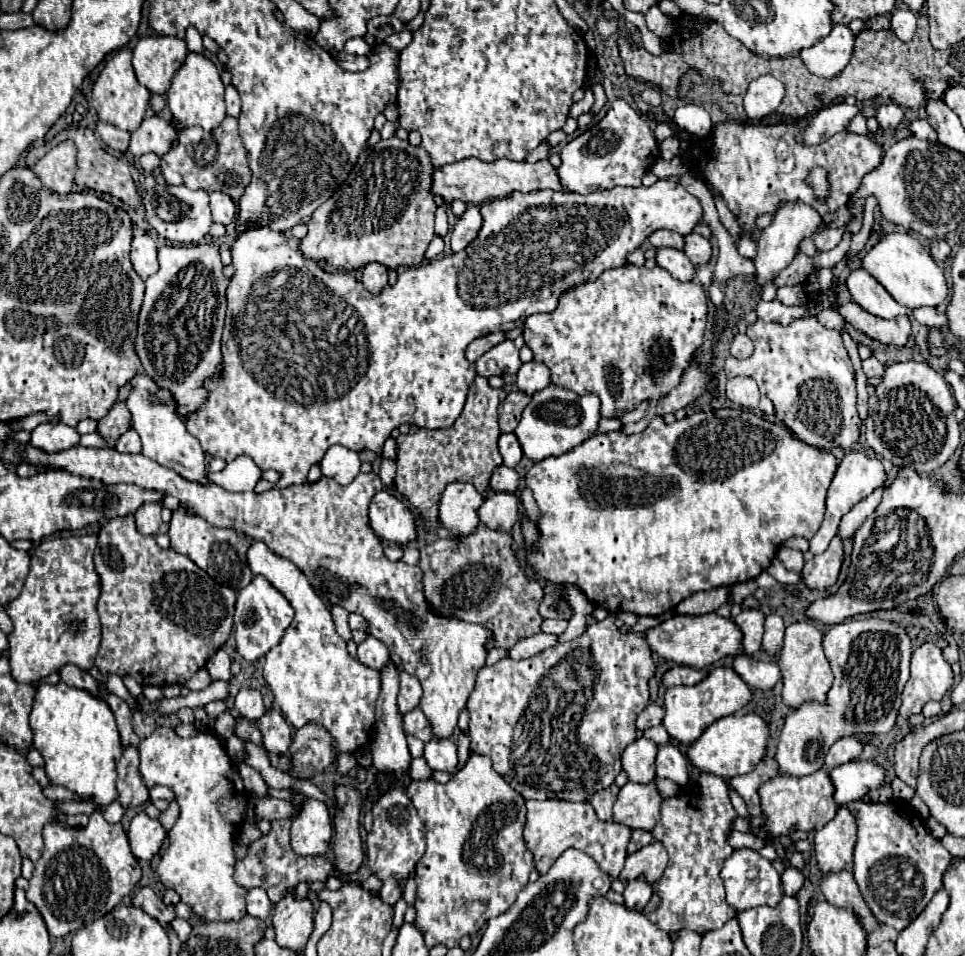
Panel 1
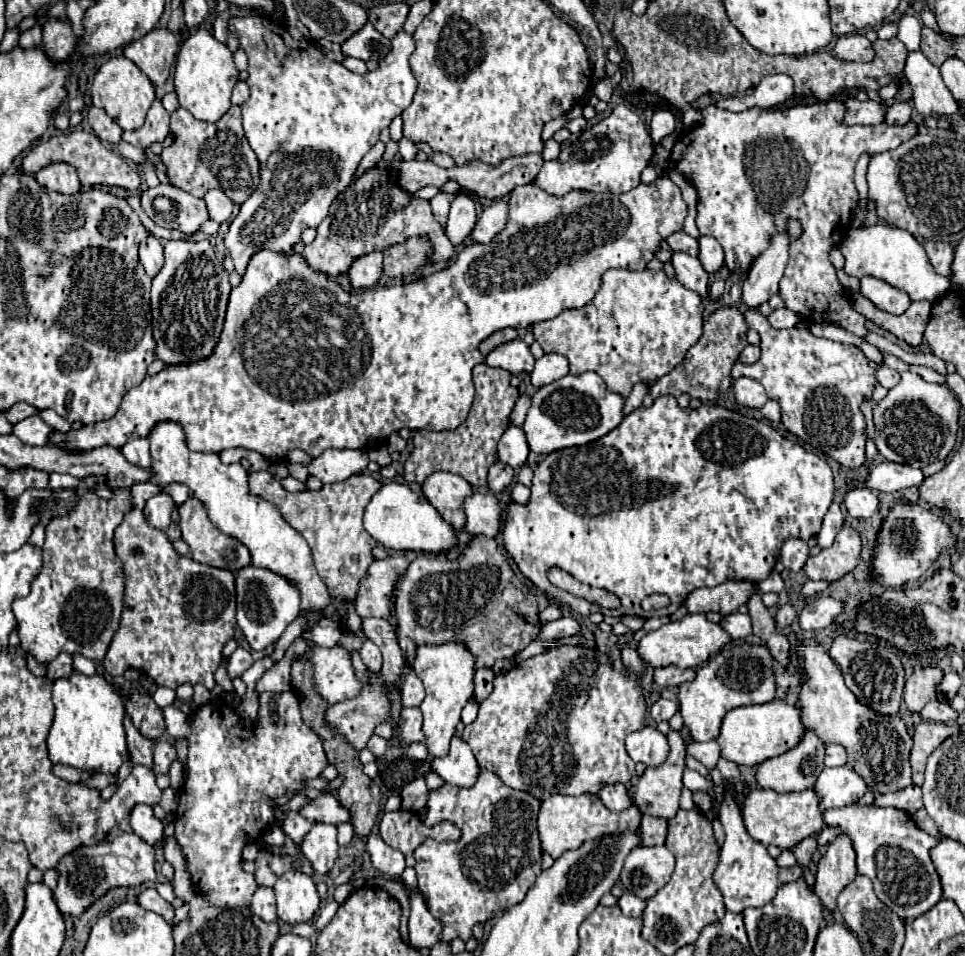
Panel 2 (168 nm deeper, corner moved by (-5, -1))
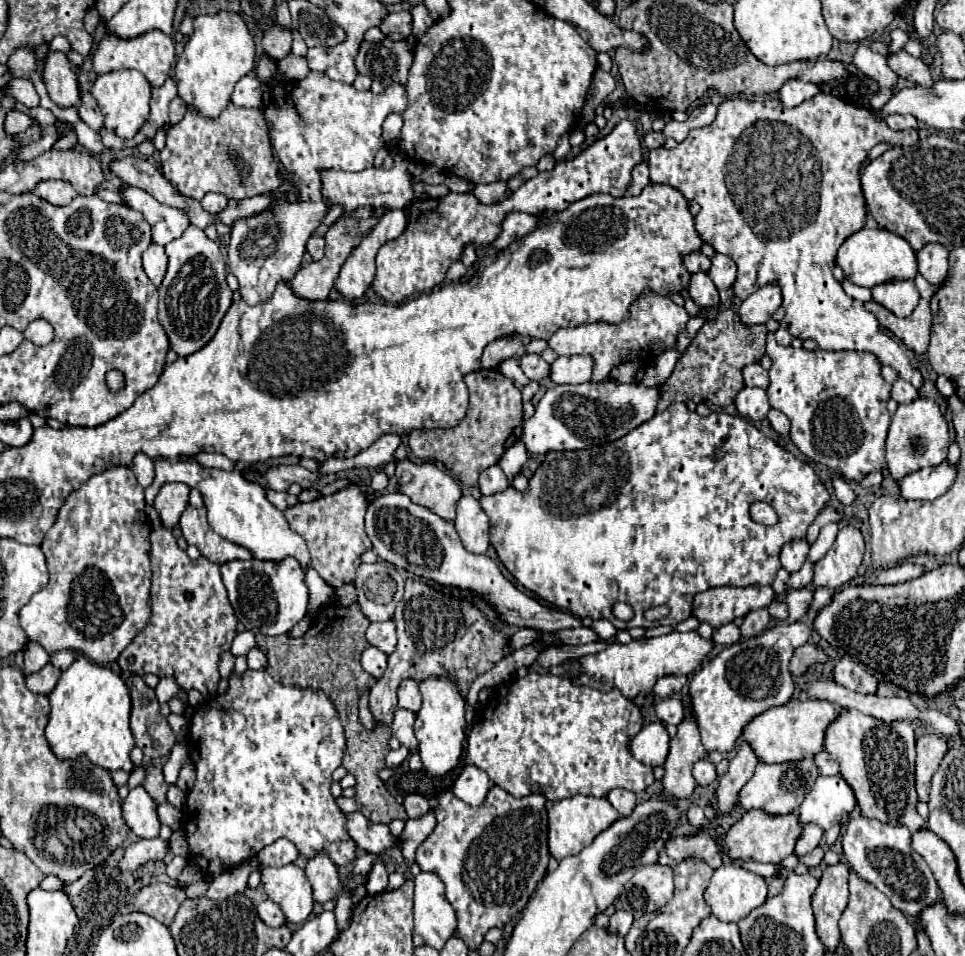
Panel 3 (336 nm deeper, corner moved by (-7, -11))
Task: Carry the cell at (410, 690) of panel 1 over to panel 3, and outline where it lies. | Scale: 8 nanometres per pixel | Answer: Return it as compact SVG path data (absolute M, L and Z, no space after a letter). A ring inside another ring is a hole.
M405 680L397 692L399 696L399 708L407 708L411 712L421 710L421 692L419 684L415 680Z

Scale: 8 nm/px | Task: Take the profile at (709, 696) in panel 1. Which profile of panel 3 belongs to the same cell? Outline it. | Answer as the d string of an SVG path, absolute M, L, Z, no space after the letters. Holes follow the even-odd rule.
M803 622L781 624L765 630L755 638L727 646L693 676L689 686L693 716L701 732L701 742L707 752L731 752L743 726L757 714L783 706L793 694L793 680L787 664L793 650L811 638L811 626Z

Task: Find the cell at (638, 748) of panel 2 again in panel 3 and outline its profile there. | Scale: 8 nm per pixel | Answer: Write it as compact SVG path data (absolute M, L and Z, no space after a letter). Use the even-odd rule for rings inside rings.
M661 722L645 724L631 740L631 754L647 766L663 766L669 754L669 734Z

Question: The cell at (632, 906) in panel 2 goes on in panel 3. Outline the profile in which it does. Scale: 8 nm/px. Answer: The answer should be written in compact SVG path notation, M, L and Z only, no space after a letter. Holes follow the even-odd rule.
M617 910L613 916L611 916L611 922L609 922L609 928L611 932L617 932L621 936L625 936L629 932L633 924L633 914L631 912L625 912L625 910Z

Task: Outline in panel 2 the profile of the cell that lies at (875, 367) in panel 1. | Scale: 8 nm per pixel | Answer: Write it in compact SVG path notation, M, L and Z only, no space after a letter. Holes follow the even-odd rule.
M881 364L881 368L877 370L877 380L879 380L879 384L881 384L883 388L887 388L887 390L893 388L893 386L897 386L897 384L899 384L899 378L901 378L901 374L899 374L897 370L885 366L885 364Z

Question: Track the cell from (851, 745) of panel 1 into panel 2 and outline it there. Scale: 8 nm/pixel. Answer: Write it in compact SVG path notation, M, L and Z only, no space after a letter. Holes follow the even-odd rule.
M839 744L825 746L825 766L845 766L845 764L847 764L847 754L843 746Z

